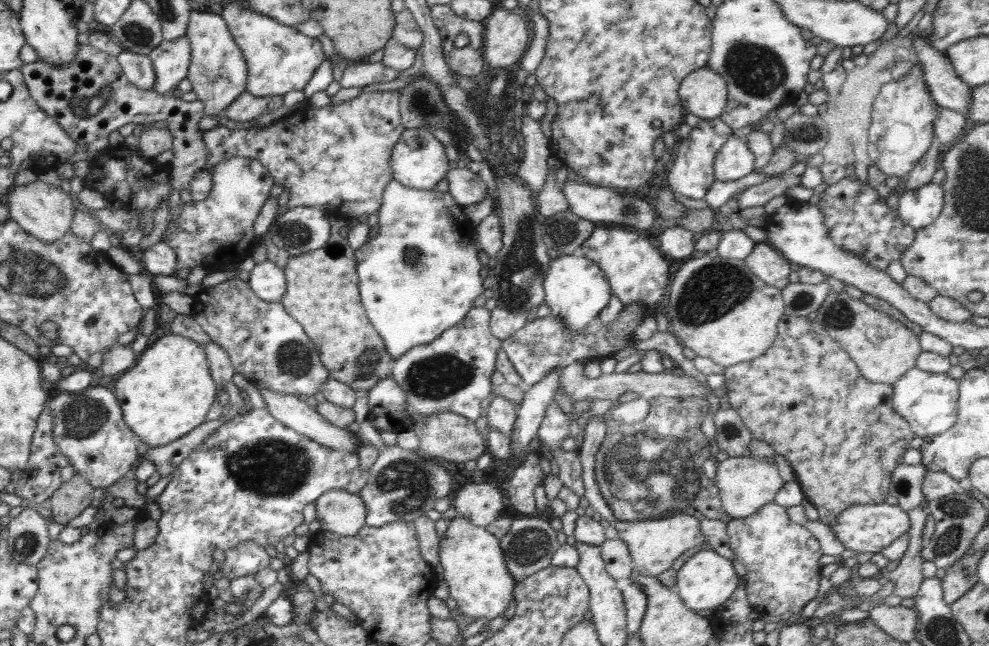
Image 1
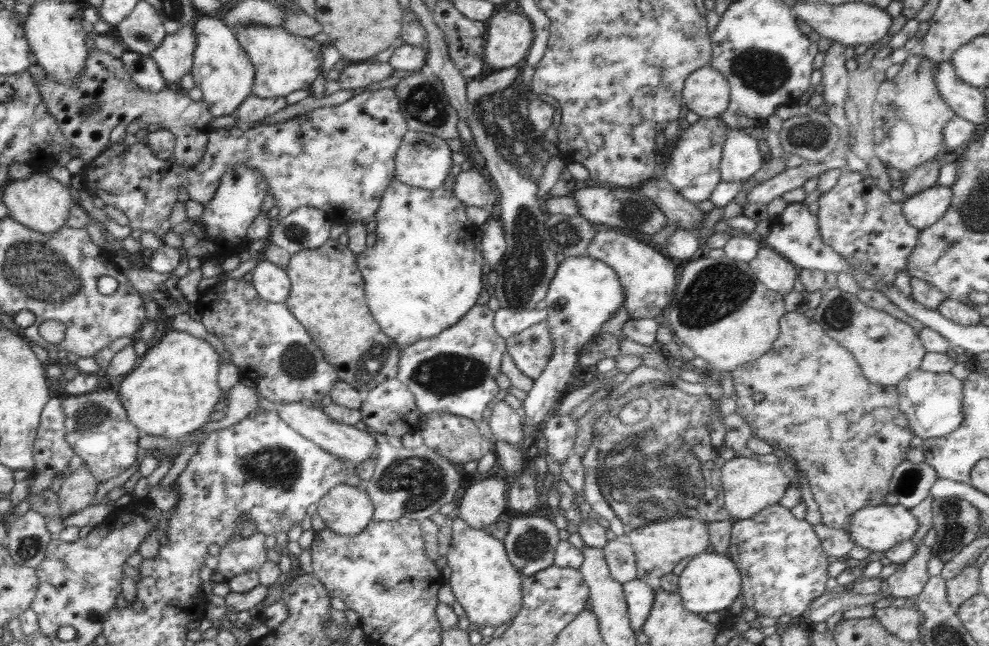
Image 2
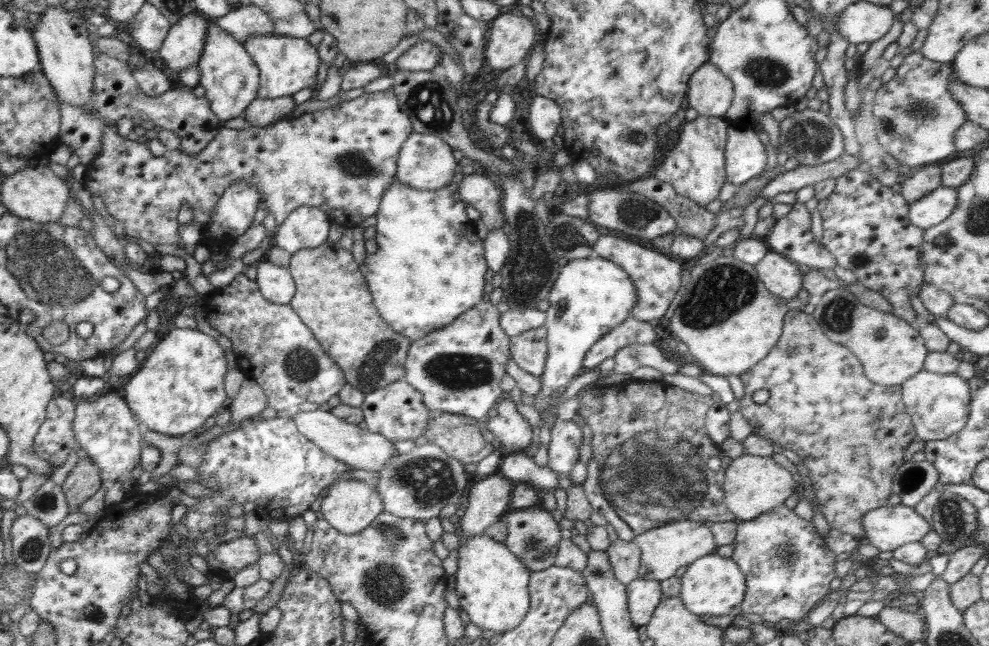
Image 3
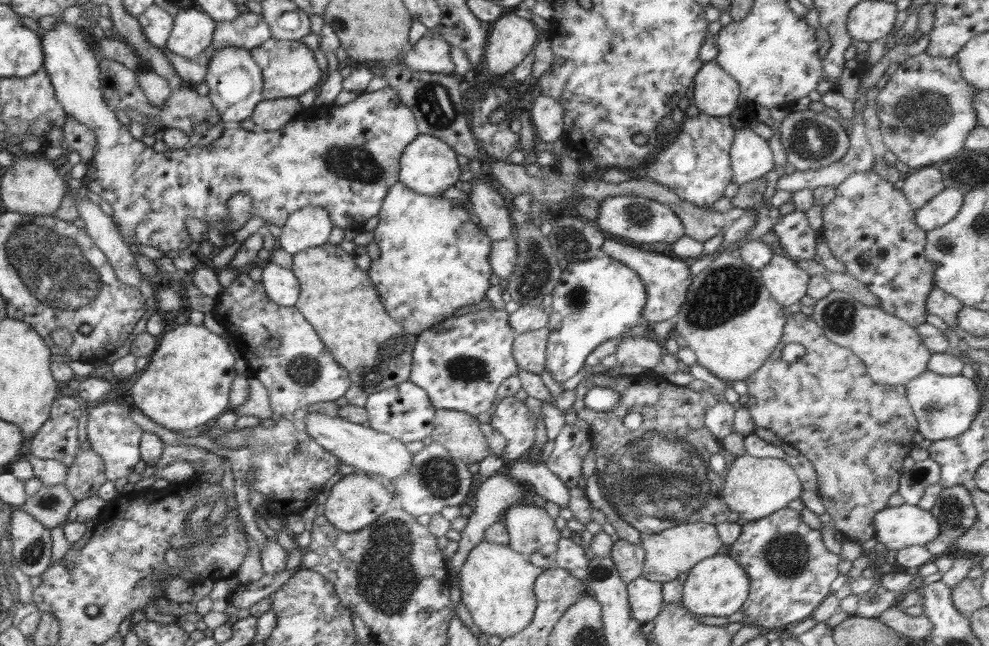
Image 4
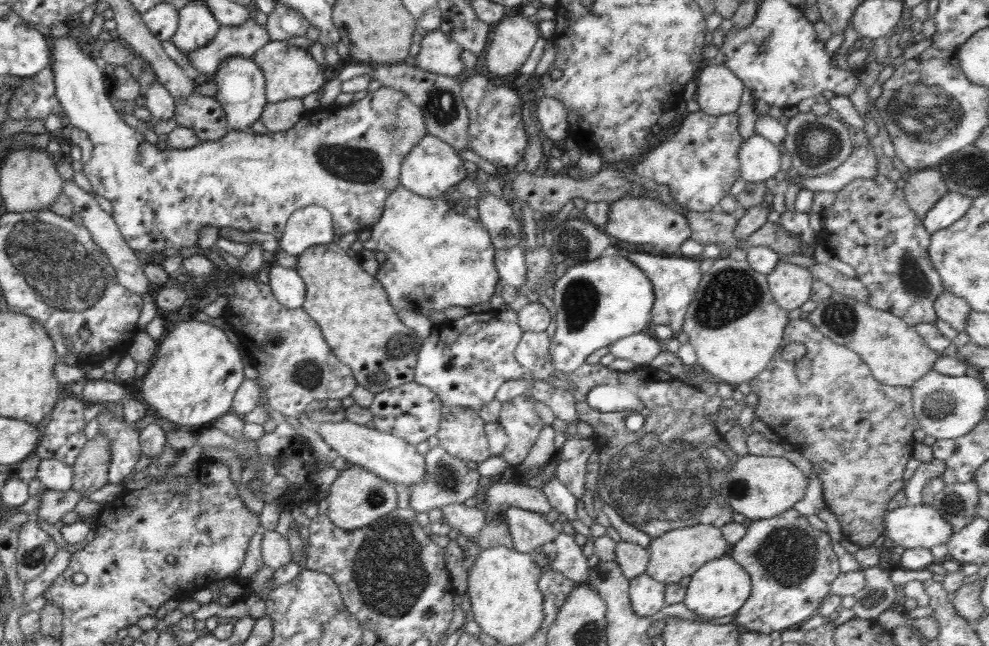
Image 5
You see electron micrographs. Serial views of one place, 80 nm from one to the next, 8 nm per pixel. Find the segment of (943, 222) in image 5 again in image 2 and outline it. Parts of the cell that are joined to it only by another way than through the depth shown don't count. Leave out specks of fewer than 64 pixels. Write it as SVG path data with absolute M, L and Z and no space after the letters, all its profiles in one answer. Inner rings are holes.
M943 185L932 186L902 201L902 213L908 224L920 231L940 221L952 202L952 188Z

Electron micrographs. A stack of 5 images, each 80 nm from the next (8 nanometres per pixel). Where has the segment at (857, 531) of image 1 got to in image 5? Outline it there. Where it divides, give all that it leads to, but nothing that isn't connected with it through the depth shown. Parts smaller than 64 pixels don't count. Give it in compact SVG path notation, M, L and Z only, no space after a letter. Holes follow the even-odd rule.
M906 504L888 511L883 519L885 537L906 549L946 544L953 534L952 525L931 504Z

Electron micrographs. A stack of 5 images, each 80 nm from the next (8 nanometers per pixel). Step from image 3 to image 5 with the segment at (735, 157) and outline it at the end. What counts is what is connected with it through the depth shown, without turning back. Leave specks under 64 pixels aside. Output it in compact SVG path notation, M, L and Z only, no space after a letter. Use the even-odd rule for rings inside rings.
M758 134L743 140L738 156L746 183L766 182L781 170L779 147Z

